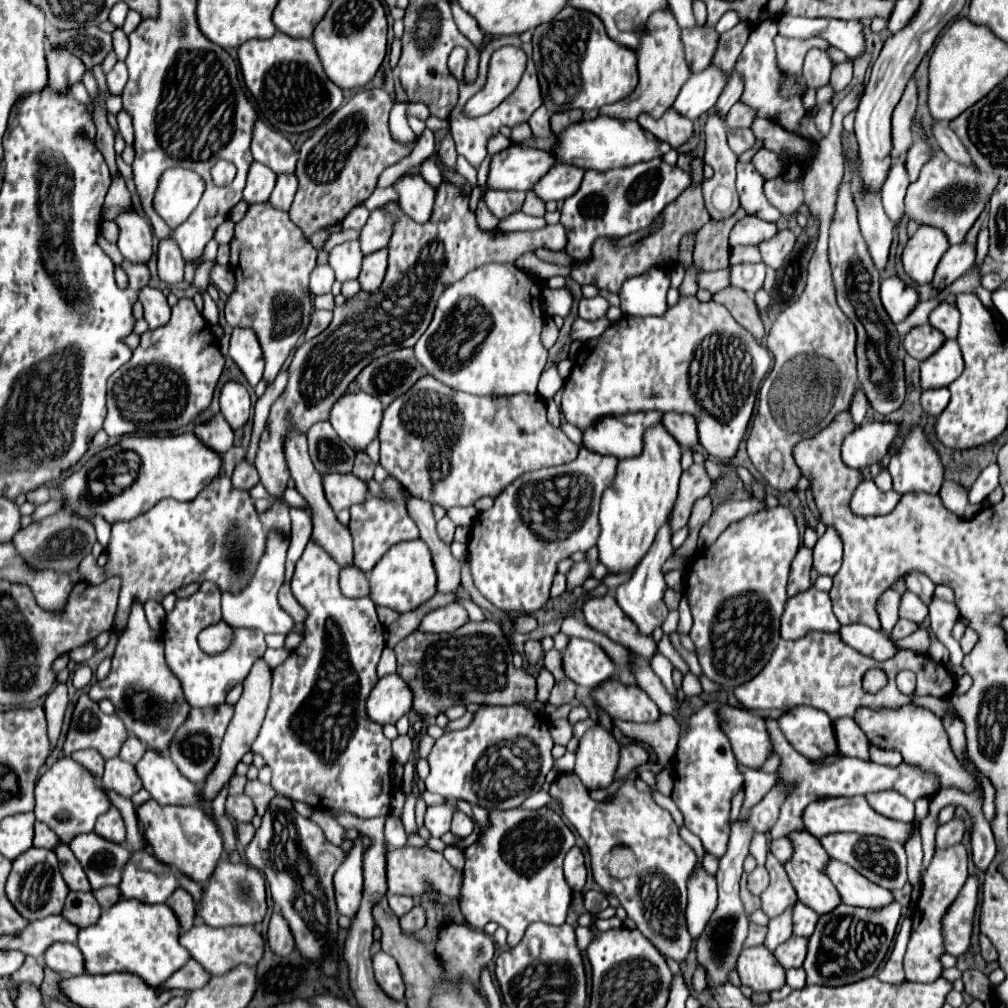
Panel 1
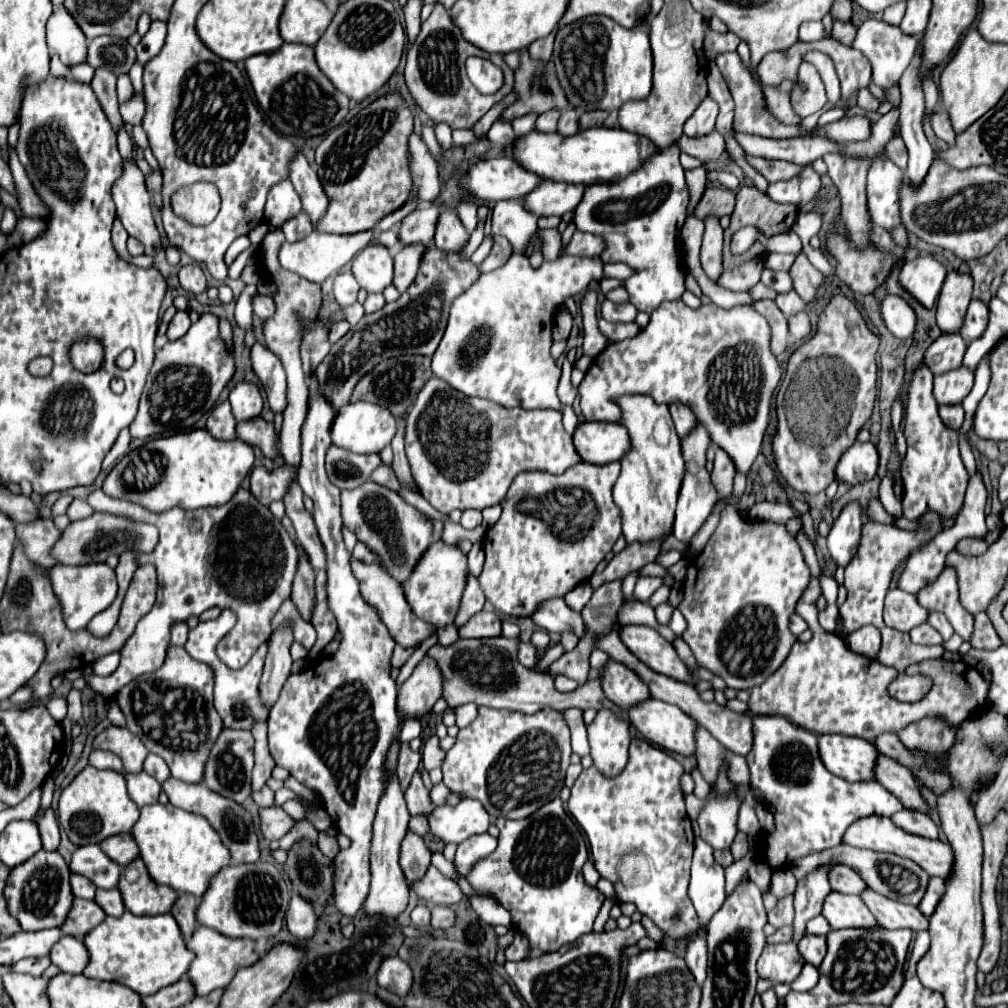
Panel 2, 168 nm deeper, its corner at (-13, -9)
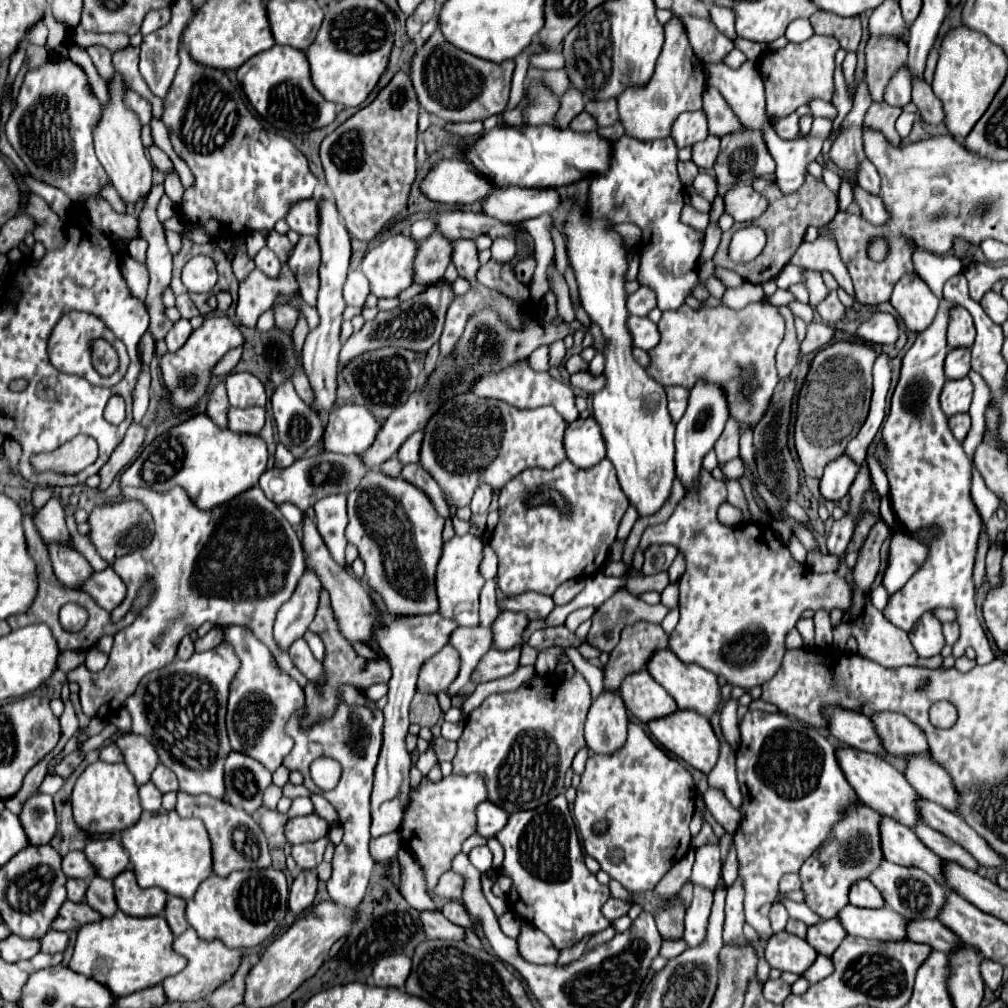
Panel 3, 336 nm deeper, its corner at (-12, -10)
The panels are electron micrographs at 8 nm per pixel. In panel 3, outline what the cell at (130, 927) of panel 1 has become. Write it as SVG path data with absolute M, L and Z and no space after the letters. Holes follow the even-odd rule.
M116 912L112 918L102 918L100 922L78 930L74 954L68 966L88 978L94 976L94 980L108 986L114 996L128 996L164 982L186 966L188 960L174 952L172 940L174 936L168 924L164 924L164 916L134 918L124 912Z

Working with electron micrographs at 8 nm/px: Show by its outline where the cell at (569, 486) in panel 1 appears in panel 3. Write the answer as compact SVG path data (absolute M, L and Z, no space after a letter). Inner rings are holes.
M570 460L552 470L524 470L500 490L500 520L488 542L498 556L498 588L508 598L524 592L550 596L566 580L596 574L626 510L628 500L620 492L610 460L592 470L578 468Z

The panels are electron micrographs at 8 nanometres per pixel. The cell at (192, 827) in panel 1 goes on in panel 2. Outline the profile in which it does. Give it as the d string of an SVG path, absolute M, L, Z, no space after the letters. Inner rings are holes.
M171 803L167 805L145 805L141 807L141 817L135 823L133 831L131 831L137 847L139 847L139 857L143 859L151 879L155 879L155 883L159 885L167 885L175 891L183 891L183 893L191 893L197 895L197 899L205 893L205 889L209 887L209 879L221 871L221 867L231 863L231 855L227 851L227 847L221 843L219 835L215 833L215 829L209 825L207 819L203 819L197 813L187 813L183 809L173 807Z

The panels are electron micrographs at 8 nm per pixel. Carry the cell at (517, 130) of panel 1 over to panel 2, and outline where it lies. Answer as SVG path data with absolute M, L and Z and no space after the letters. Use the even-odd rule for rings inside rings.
M557 109L545 111L545 113L539 115L539 119L537 119L537 123L535 123L535 129L537 129L537 131L547 131L547 133L551 133L551 131L557 129L557 119L559 119L559 117L561 117L561 111L557 111Z

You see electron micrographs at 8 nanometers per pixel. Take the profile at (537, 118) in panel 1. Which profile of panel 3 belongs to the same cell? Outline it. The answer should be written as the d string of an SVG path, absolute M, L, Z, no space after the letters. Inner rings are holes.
M580 112L572 122L570 128L576 132L592 132L596 130L596 122L592 120L592 116L588 116L588 112Z

